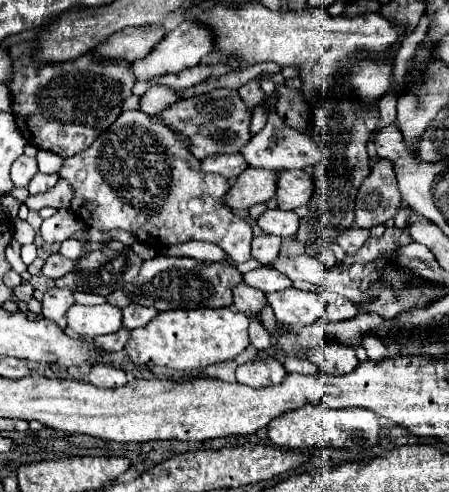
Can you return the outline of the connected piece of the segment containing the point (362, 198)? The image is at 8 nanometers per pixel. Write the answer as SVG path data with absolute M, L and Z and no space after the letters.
M378 158L372 162L370 174L364 178L356 196L356 226L372 228L382 224L398 214L398 206L402 206L402 196L394 178L394 164Z

